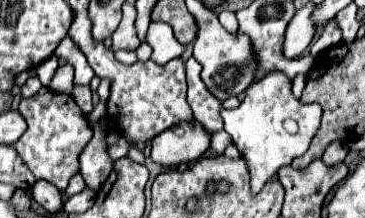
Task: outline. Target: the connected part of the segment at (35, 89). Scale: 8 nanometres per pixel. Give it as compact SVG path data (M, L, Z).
M29 77L29 79L25 81L25 85L21 87L21 95L23 95L23 97L33 97L33 95L37 95L41 89L43 89L41 81L39 81L37 77Z

